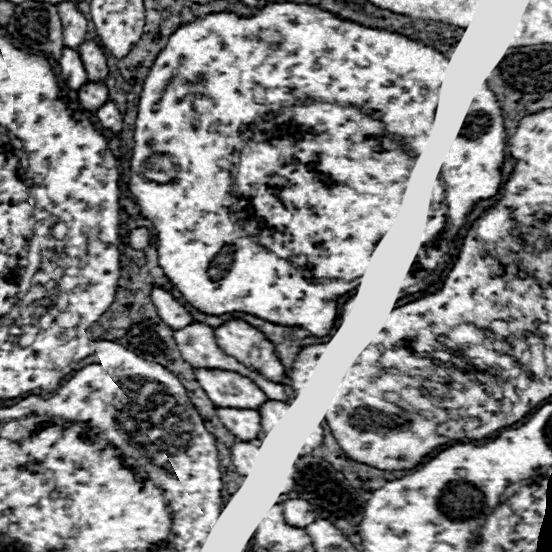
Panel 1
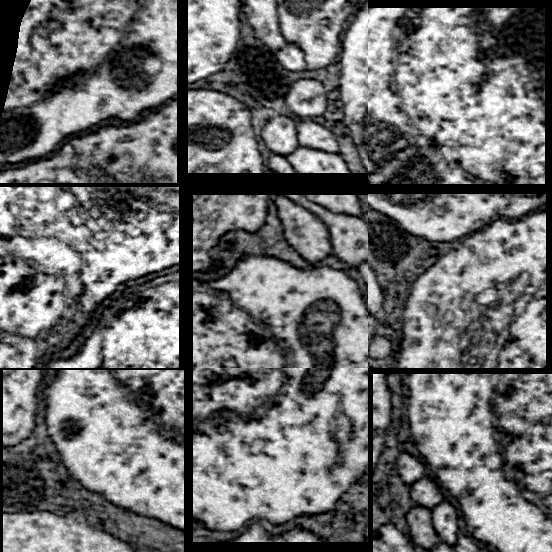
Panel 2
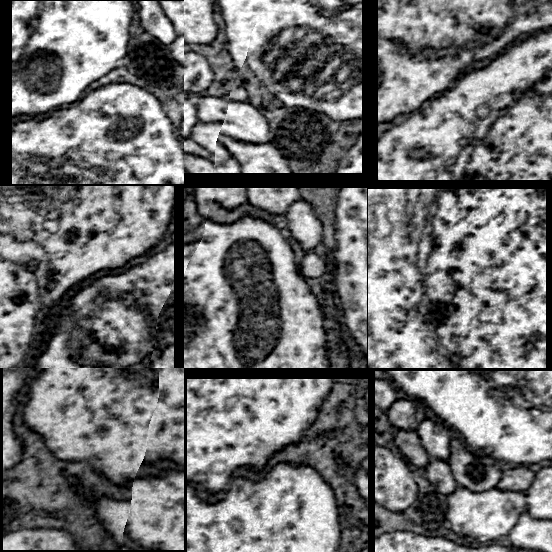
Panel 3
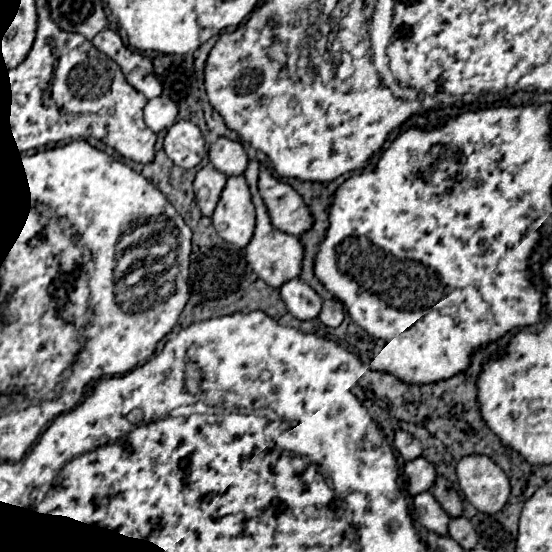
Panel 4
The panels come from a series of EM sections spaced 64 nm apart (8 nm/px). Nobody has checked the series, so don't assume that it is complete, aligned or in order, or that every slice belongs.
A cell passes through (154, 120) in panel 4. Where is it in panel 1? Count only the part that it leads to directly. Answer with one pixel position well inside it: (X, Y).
(297, 512)

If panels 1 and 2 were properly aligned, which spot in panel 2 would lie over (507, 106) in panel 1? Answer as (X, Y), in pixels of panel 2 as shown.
(37, 446)

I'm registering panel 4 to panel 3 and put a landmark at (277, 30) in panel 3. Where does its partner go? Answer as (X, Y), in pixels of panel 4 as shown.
(132, 212)

